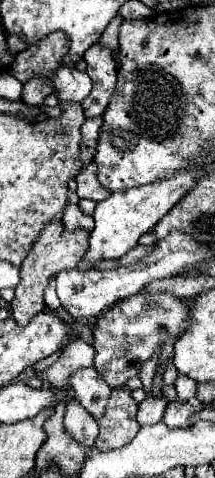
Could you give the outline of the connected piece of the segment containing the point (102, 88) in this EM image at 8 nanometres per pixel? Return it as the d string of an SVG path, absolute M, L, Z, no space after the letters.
M97 42L85 50L83 60L87 62L87 74L93 80L93 90L83 100L81 106L87 118L101 116L117 86L117 70L115 70L113 52L109 48L103 48L103 44Z

